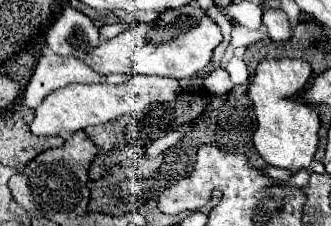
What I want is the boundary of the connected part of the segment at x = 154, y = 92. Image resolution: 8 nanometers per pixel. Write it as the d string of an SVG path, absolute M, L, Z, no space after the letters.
M134 75L130 81L126 81L122 85L106 85L106 83L102 83L102 85L80 85L80 83L66 85L44 97L44 101L36 107L30 129L36 135L61 135L67 138L84 127L108 123L108 121L114 121L128 113L138 113L150 103L174 101L178 93L180 93L180 83L176 79L146 77L146 75Z

